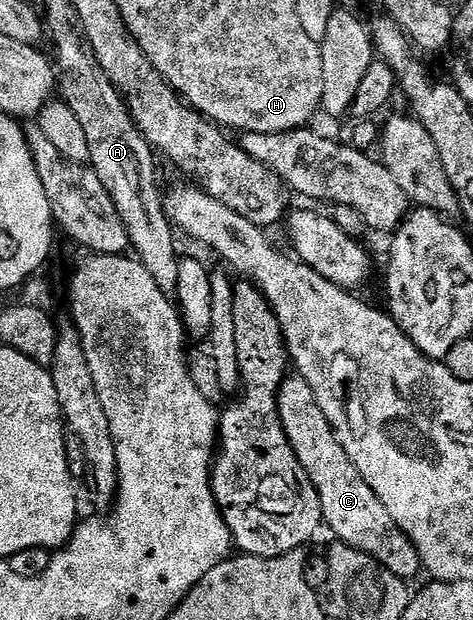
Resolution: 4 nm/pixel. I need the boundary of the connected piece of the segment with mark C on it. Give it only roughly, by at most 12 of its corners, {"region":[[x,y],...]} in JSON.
{"region":[[311,385],[277,394],[287,441],[319,493],[324,526],[400,579],[415,545],[363,481]]}

